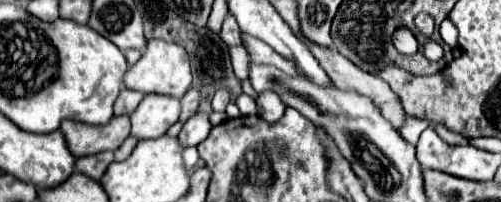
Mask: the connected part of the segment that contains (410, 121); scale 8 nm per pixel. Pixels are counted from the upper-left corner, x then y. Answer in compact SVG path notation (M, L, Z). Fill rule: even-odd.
M406 116L406 124L404 124L404 128L400 130L400 134L402 134L402 138L404 138L406 142L416 144L416 142L418 142L418 136L420 136L422 130L426 130L426 128L428 128L428 122L418 120L418 118L412 118L412 116Z

